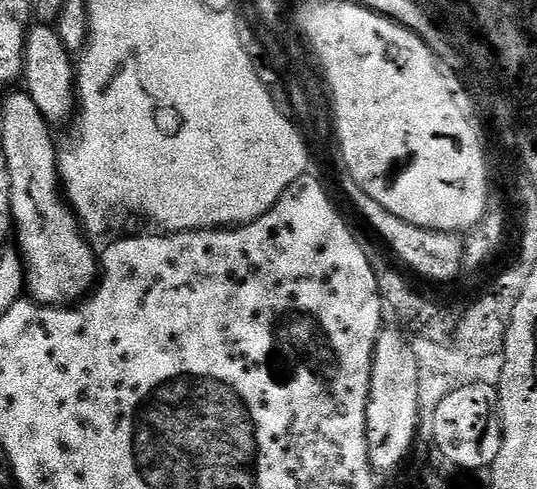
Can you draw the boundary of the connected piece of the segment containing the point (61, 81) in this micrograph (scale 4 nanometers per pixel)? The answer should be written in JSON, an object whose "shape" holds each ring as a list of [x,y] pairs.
{"shape":[[[35,23],[26,33],[26,62],[24,88],[32,102],[40,106],[40,114],[51,126],[58,126],[71,119],[76,112],[76,64],[72,54],[60,42],[57,27]]]}

